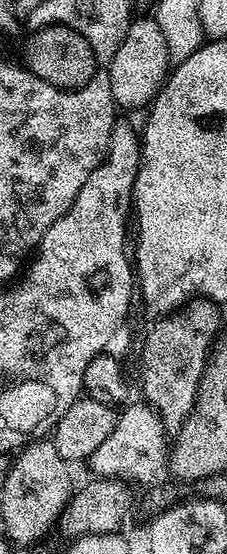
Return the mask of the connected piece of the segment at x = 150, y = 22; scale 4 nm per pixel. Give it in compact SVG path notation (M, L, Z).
M136 16L125 31L125 39L117 47L111 61L106 62L105 72L116 106L123 109L139 109L150 106L155 96L163 90L169 70L172 68L169 48L154 16Z

